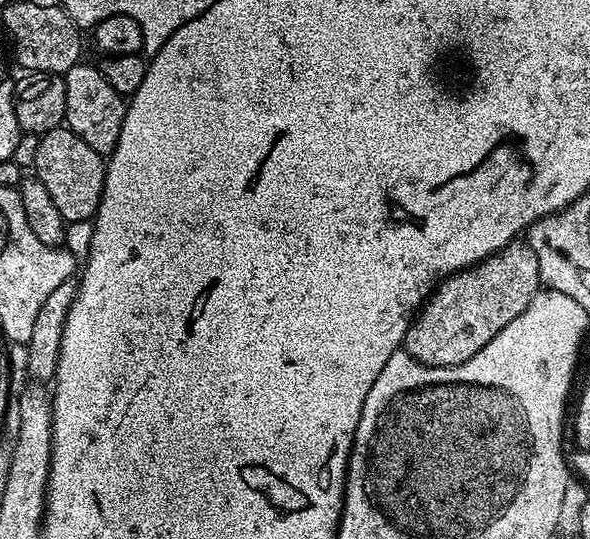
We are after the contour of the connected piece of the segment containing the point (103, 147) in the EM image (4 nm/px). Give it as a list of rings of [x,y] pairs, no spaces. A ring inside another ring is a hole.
[[[81,63],[70,67],[70,71],[63,74],[64,86],[66,87],[66,115],[64,120],[67,128],[74,131],[94,151],[102,155],[111,155],[116,150],[118,135],[122,131],[124,111],[126,108],[125,98],[105,79],[104,72],[95,64]]]

